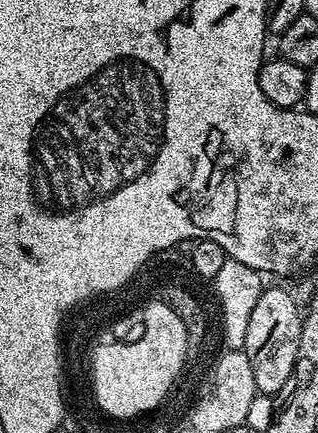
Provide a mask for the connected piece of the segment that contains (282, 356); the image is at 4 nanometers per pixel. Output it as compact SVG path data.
M265 286L254 310L250 314L250 322L247 324L246 339L243 350L250 357L250 365L254 365L254 385L261 396L275 397L282 385L294 373L294 365L298 357L298 345L300 344L300 329L302 326L302 307L296 304L296 299L288 291L280 287Z

